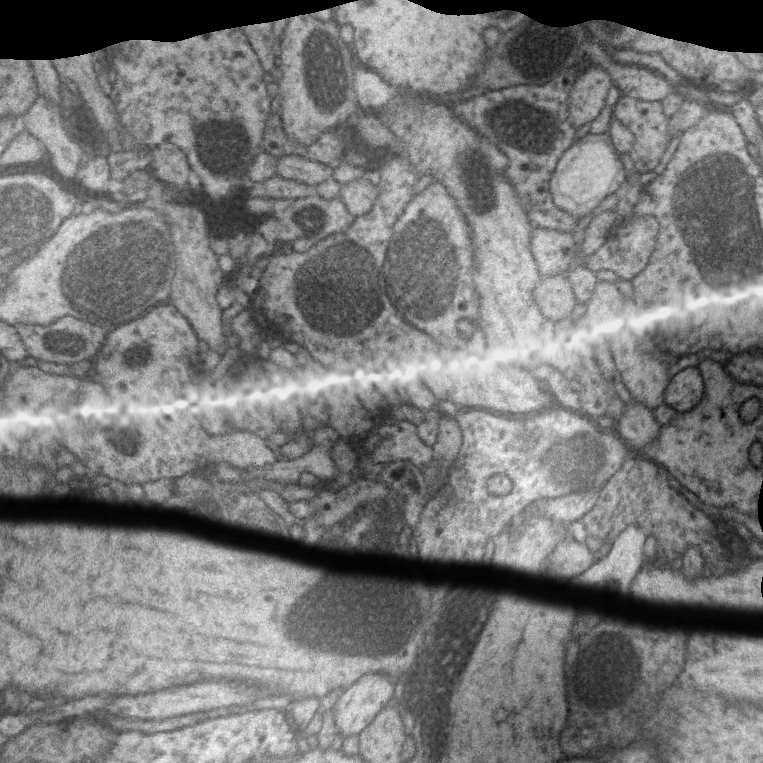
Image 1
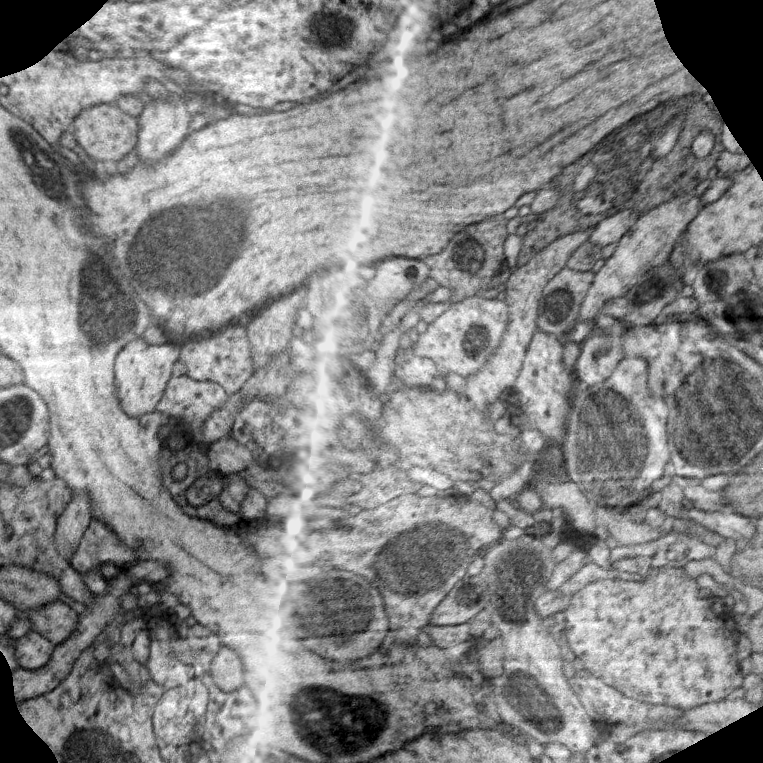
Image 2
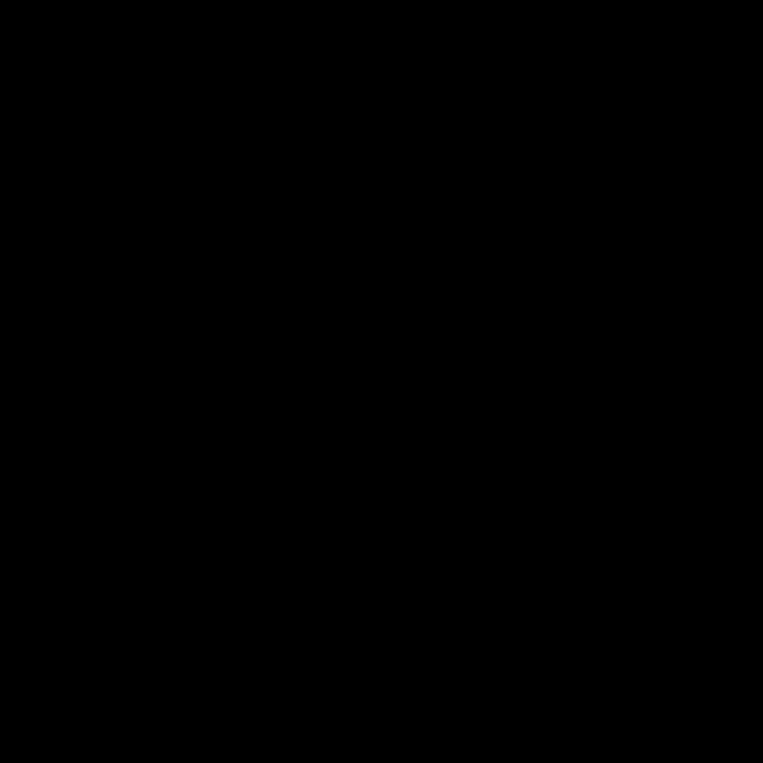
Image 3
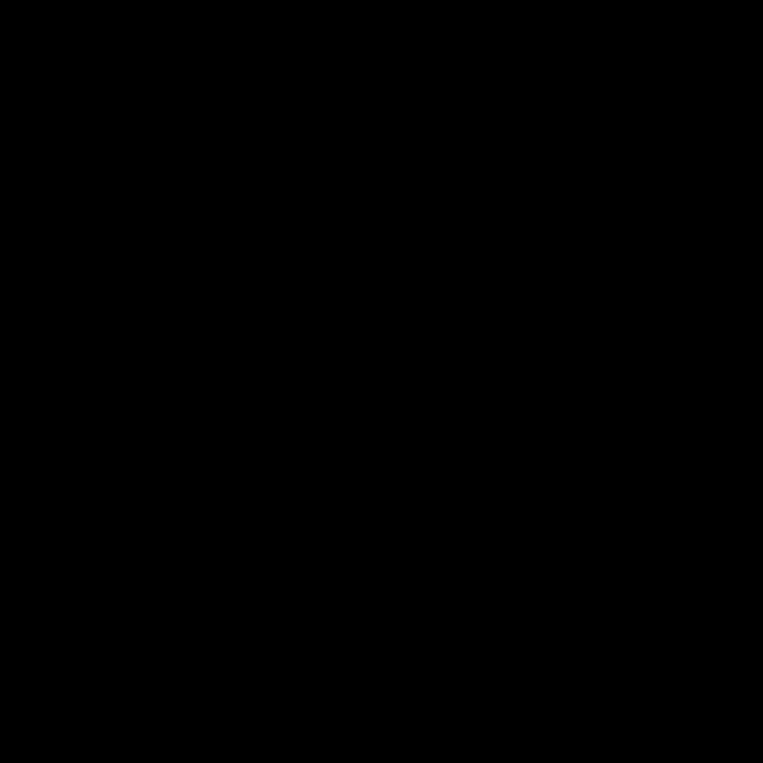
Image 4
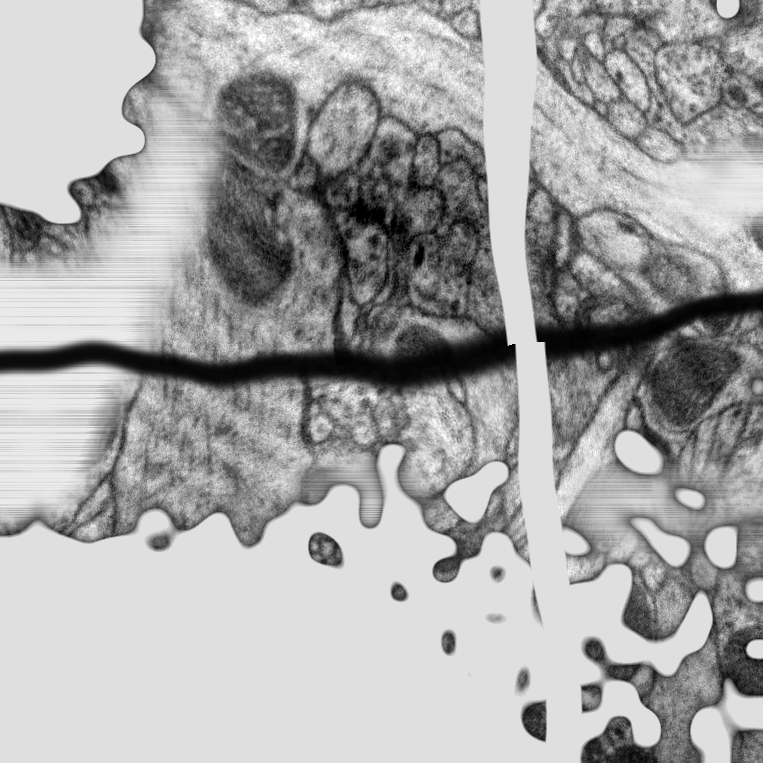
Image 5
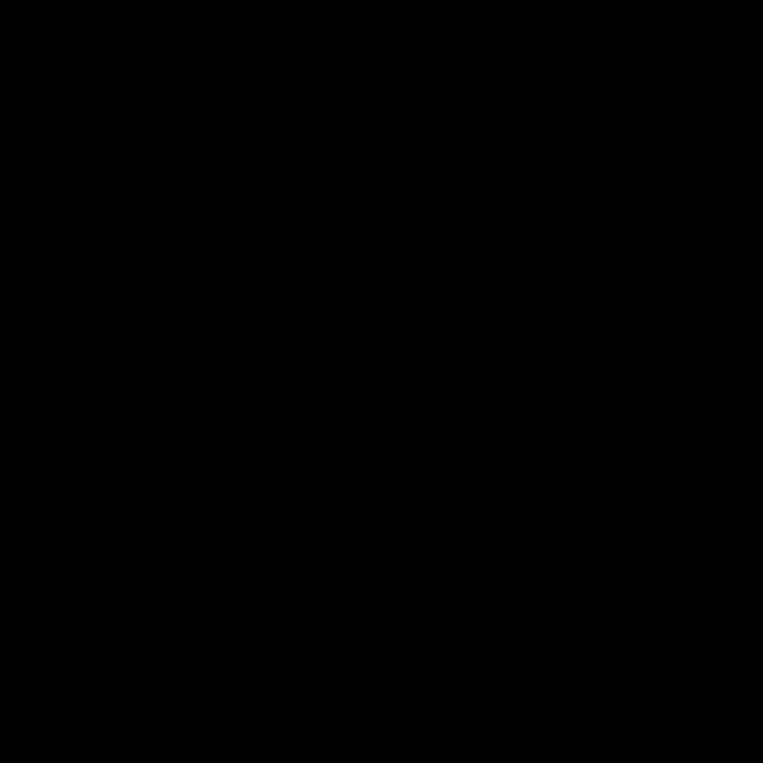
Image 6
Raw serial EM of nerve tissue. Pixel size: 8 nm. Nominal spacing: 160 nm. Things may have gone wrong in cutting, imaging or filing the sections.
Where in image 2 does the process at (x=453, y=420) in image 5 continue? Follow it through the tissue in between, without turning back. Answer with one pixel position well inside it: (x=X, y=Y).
(x=459, y=343)

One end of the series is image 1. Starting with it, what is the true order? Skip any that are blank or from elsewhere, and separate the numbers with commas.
1, 2, 5

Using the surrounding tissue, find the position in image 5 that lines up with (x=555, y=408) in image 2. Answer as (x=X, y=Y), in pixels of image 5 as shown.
(x=563, y=484)

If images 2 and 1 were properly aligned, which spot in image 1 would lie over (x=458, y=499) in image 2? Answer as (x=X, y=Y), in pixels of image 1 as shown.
(x=285, y=327)

